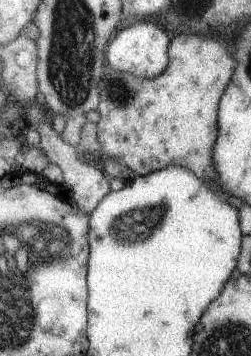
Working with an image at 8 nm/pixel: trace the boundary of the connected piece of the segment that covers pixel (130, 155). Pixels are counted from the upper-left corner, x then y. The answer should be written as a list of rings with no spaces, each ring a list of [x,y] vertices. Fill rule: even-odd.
[[[211,34],[202,35],[202,37],[196,37],[196,35],[176,35],[171,41],[171,46],[167,47],[167,68],[163,74],[156,75],[156,78],[140,78],[125,72],[116,71],[110,67],[104,67],[104,74],[99,78],[99,82],[96,83],[98,89],[99,104],[95,108],[98,112],[100,119],[96,123],[96,136],[100,149],[98,150],[104,159],[114,159],[118,164],[126,166],[130,171],[133,171],[138,176],[149,174],[155,170],[163,169],[167,166],[183,166],[184,168],[190,168],[201,179],[216,180],[217,172],[215,171],[215,165],[213,164],[213,147],[218,139],[219,132],[218,125],[218,104],[219,100],[223,96],[223,92],[227,88],[227,84],[231,80],[231,75],[234,73],[235,61],[234,57],[228,55],[226,51],[225,43],[219,38],[213,38]]]

